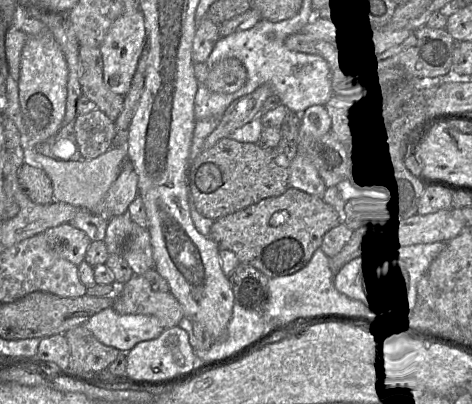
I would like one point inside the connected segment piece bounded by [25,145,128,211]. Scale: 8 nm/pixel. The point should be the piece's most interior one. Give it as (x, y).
(84, 184)

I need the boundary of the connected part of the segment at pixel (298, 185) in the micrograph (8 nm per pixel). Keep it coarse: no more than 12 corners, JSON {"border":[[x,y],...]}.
{"border":[[301,154],[291,163],[289,186],[322,199],[327,189]]}

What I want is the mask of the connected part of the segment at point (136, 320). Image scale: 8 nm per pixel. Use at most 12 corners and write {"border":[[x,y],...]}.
{"border":[[108,307],[83,324],[104,345],[128,353],[164,328],[152,315]]}

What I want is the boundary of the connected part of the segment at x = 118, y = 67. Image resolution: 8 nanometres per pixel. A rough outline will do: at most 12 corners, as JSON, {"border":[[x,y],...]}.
{"border":[[139,9],[119,17],[100,50],[106,86],[126,96],[146,42]]}

